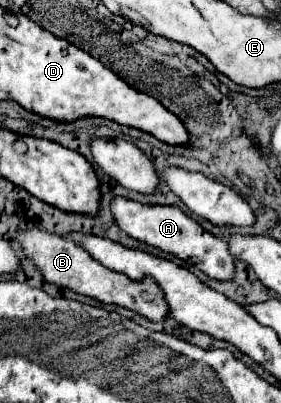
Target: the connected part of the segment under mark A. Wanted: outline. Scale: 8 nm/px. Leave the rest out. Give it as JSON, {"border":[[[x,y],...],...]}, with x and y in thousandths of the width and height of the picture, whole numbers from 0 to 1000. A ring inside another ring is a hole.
{"border":[[[409,489],[395,504],[402,538],[416,558],[466,583],[473,593],[523,603],[537,613],[559,613],[587,628],[609,628],[673,658],[694,658],[722,672],[737,672],[737,687],[772,697],[822,697],[836,692],[836,643],[815,628],[815,608],[786,598],[779,588],[737,578],[701,548],[665,538],[637,514],[580,514],[580,509],[502,509],[488,499]]]}

